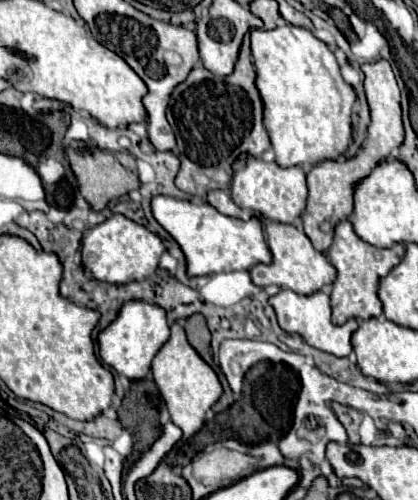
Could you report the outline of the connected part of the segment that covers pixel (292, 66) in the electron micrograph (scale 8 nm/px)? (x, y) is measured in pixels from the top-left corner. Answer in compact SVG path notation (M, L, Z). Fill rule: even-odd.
M299 26L251 30L251 56L257 72L257 90L263 100L263 120L269 132L275 162L283 168L317 164L339 158L351 142L353 88L341 78L329 46Z

